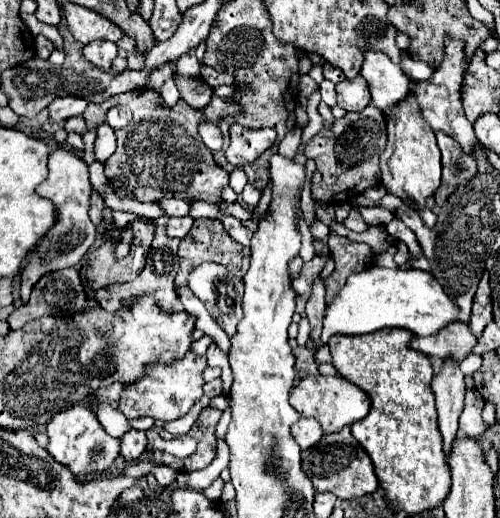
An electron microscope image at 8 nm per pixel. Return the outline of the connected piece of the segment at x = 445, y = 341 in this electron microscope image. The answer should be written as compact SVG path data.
M456 323L444 329L444 333L436 333L436 337L414 337L410 347L428 357L440 357L442 361L452 359L460 363L472 353L476 343L478 339L472 335L468 323Z

